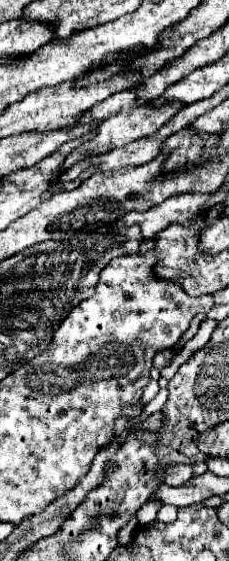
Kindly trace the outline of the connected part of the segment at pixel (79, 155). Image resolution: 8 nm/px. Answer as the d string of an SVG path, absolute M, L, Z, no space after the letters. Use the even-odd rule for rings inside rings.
M120 91L120 93L114 93L112 97L108 97L106 101L94 105L92 109L84 111L72 125L68 125L66 129L70 131L72 127L78 127L78 125L92 125L96 123L96 137L90 139L90 141L84 141L78 149L74 149L66 159L64 159L64 165L62 165L62 173L68 171L68 167L76 165L78 161L82 159L92 159L94 155L102 155L102 153L108 153L110 149L116 149L116 147L122 147L134 139L140 139L140 137L146 137L154 131L158 131L170 117L174 117L178 111L150 111L148 103L144 103L142 107L134 107L134 95L130 95L130 91Z

